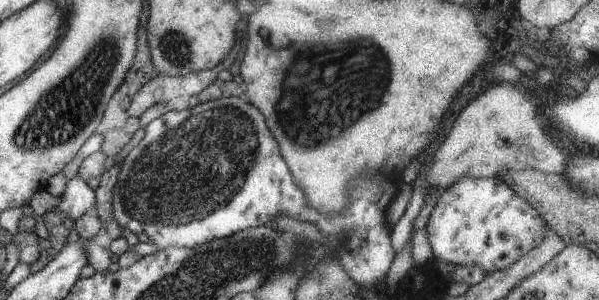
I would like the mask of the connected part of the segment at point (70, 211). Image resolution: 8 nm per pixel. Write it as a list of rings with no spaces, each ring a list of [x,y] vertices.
[[[77,173],[67,182],[55,210],[57,210],[57,214],[76,221],[93,205],[95,205],[95,190],[89,187],[86,180],[81,178],[81,174]]]

